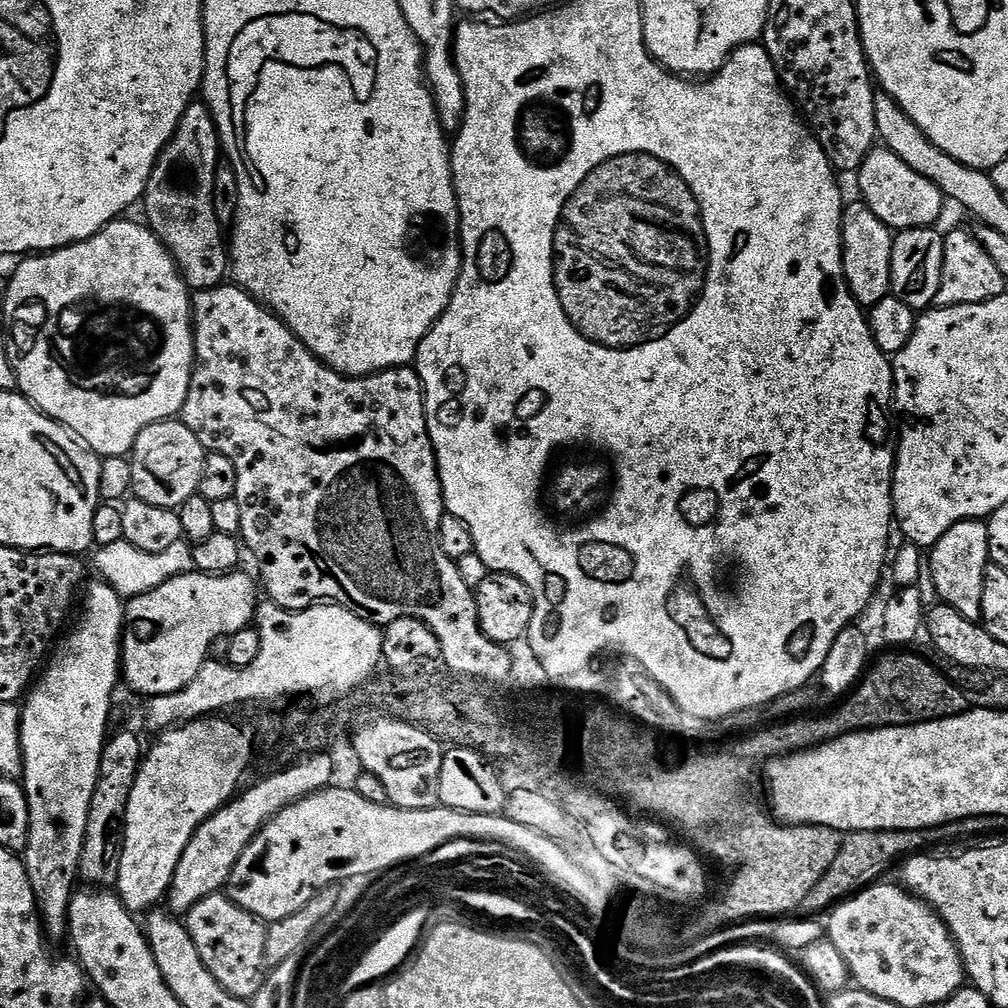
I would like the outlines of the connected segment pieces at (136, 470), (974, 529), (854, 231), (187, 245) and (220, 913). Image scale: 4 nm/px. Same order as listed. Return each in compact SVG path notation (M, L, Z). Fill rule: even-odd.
M179 419L163 420L146 426L134 442L132 462L132 492L135 499L150 502L150 506L178 509L186 498L197 495L202 482L202 466L206 449L202 442Z
M963 520L956 524L931 549L932 584L941 601L949 604L967 620L979 621L982 610L984 575L990 563L988 555L988 525L978 520Z
M849 203L845 207L844 219L840 225L840 241L844 243L844 277L852 291L852 297L861 306L882 302L882 298L891 293L893 239L893 229L884 224L867 204Z
M192 103L186 114L182 114L182 122L178 122L178 130L162 150L142 197L142 209L144 208L145 214L148 215L148 227L164 243L165 250L172 256L176 269L189 290L218 288L225 283L230 272L230 252L226 247L226 236L225 233L224 236L220 233L222 225L214 210L216 168L222 162L220 136L216 133L216 120L211 112L213 109L207 103L200 103Z
M218 891L202 898L186 913L186 927L194 946L198 946L198 955L202 958L206 970L210 970L210 974L214 974L214 978L229 994L238 997L239 1000L248 1002L262 990L266 977L264 959L266 958L268 932L265 921L260 920L254 914L250 914L242 906L235 904L231 896L223 891Z

